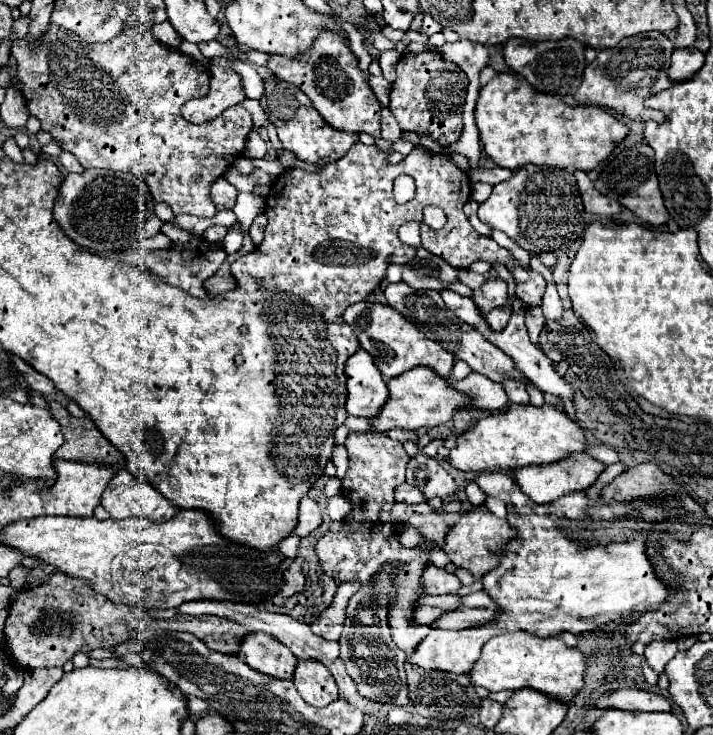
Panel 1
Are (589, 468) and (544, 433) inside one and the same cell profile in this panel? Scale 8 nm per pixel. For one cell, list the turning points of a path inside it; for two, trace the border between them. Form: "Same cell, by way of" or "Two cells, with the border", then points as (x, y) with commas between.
Two cells, with the border (510, 472), (513, 469), (515, 469), (515, 467), (525, 467), (529, 465), (558, 464), (561, 461), (573, 459), (577, 455), (586, 453)

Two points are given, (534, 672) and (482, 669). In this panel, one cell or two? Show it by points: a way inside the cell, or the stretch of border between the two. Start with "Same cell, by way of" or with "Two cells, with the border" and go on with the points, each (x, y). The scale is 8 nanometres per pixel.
Same cell, by way of (517, 663)

